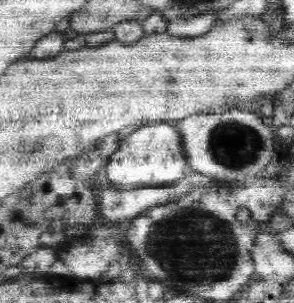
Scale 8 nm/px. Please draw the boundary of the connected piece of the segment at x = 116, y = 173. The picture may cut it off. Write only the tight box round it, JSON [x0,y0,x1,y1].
[101,121,185,192]

